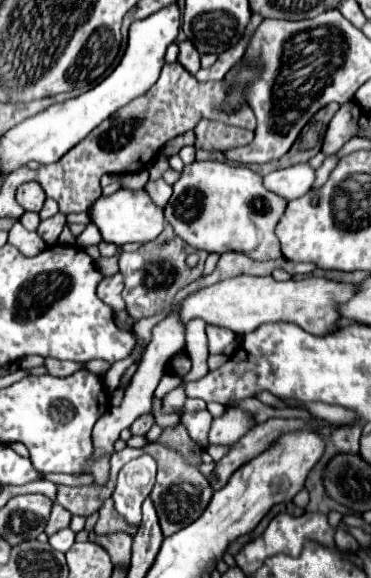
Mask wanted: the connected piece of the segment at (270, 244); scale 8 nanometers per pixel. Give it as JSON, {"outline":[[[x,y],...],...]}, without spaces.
{"outline":[[[194,161],[184,167],[180,179],[174,183],[174,193],[164,213],[174,233],[194,249],[208,253],[238,251],[254,261],[268,261],[280,257],[276,225],[286,205],[288,201],[264,189],[262,175],[248,167],[220,161]]]}

